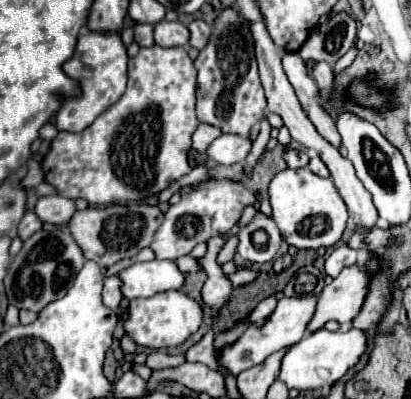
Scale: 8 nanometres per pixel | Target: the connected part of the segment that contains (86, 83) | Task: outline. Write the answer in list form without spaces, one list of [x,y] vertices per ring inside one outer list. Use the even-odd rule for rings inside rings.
[[[87,32],[79,36],[75,54],[63,64],[63,72],[79,84],[79,96],[61,96],[61,108],[55,116],[57,130],[83,132],[113,102],[121,98],[127,86],[127,50],[119,32]]]

